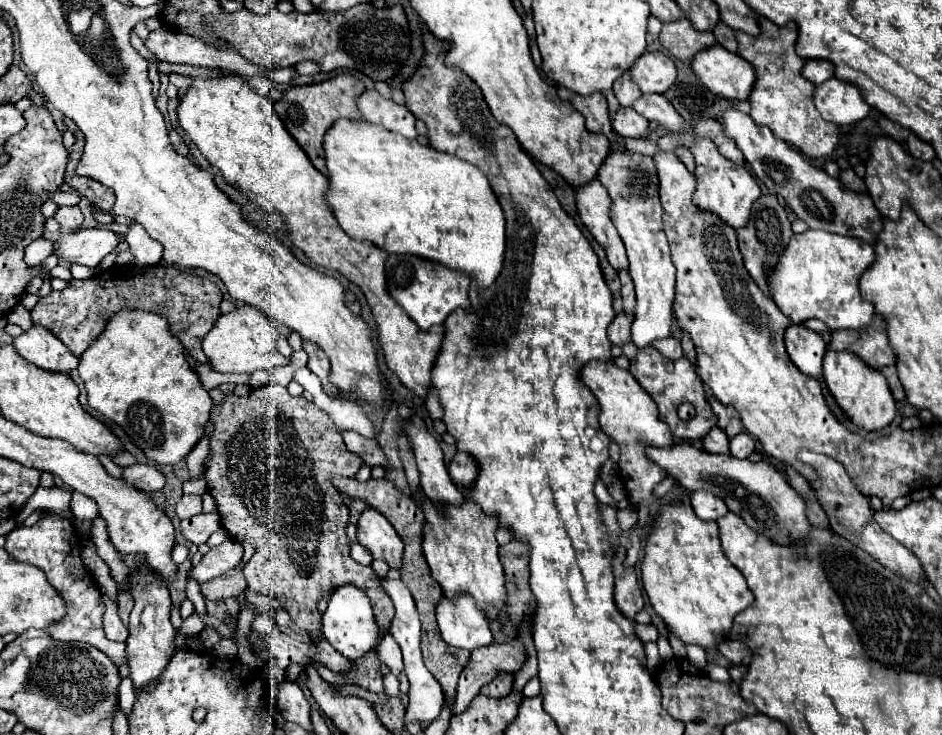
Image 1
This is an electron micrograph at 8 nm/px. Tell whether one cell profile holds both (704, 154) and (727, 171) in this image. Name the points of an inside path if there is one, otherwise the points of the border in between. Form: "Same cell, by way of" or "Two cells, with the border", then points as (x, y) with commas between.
Same cell, by way of (725, 169)

